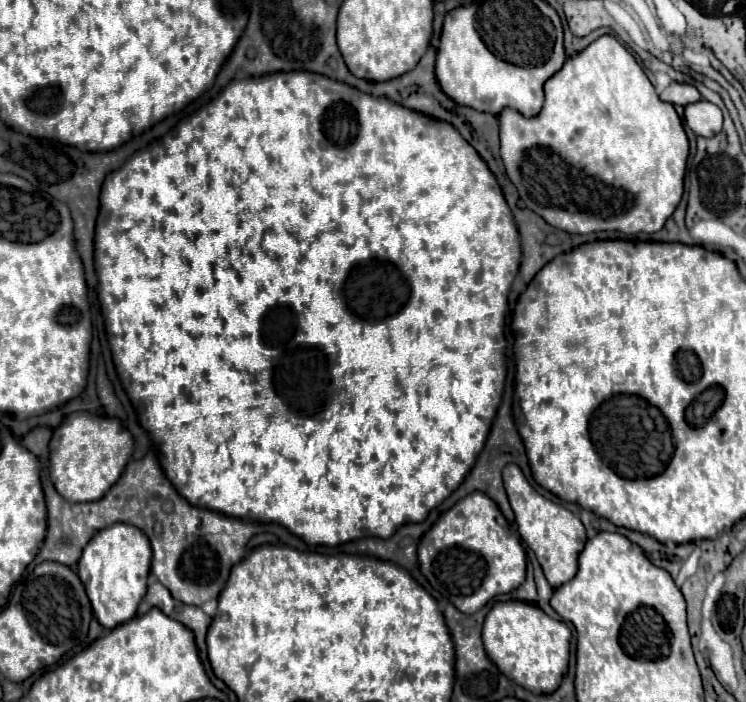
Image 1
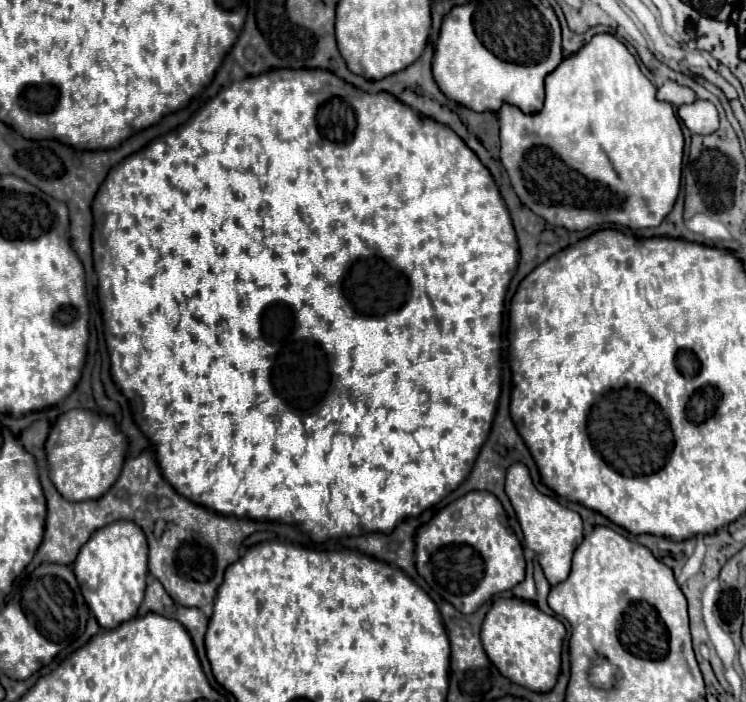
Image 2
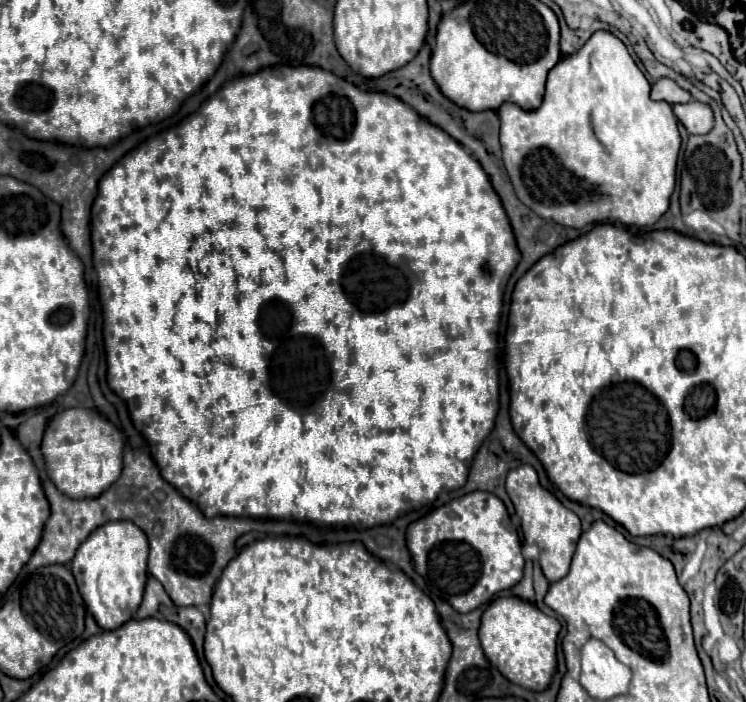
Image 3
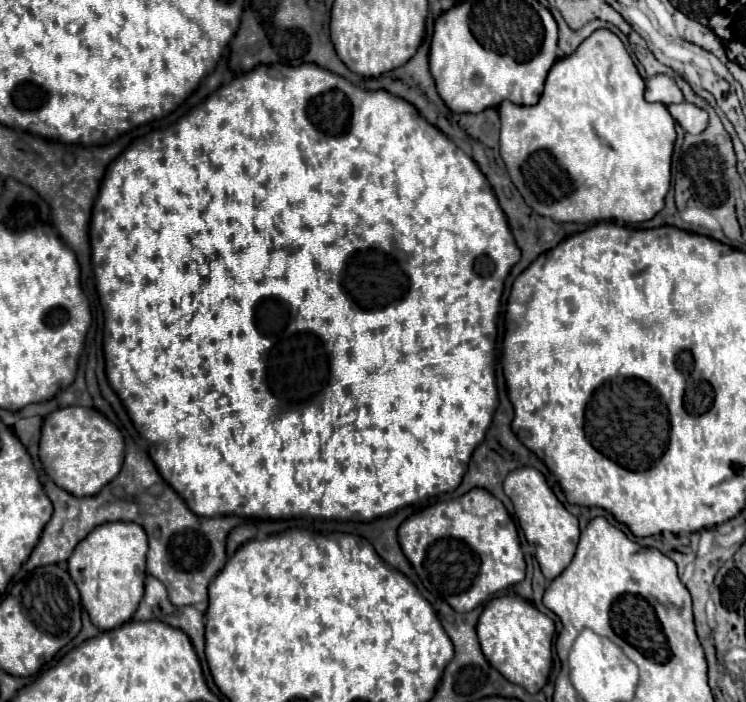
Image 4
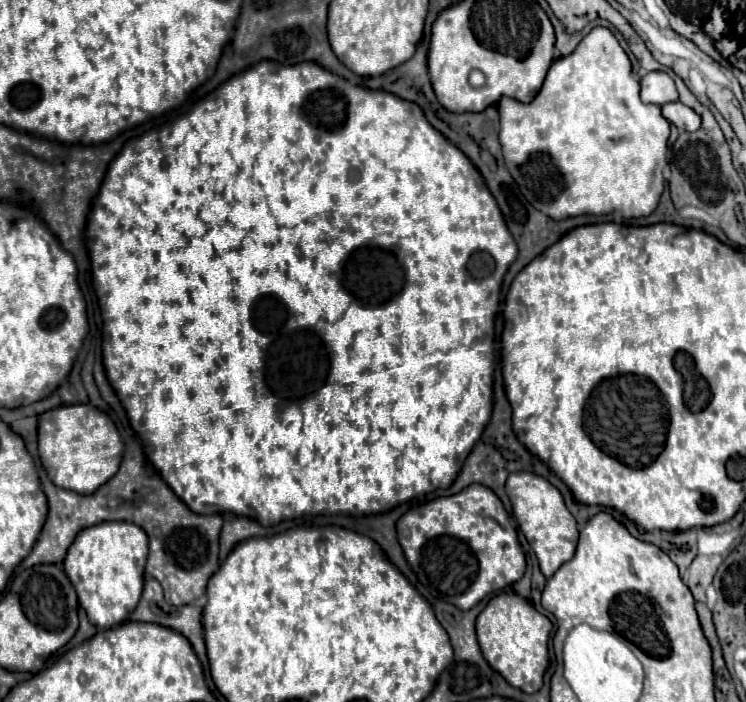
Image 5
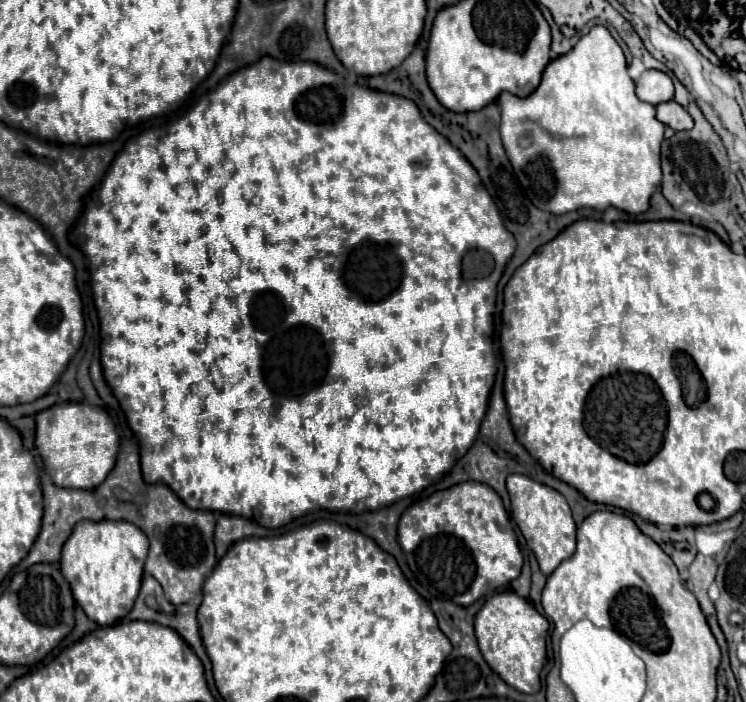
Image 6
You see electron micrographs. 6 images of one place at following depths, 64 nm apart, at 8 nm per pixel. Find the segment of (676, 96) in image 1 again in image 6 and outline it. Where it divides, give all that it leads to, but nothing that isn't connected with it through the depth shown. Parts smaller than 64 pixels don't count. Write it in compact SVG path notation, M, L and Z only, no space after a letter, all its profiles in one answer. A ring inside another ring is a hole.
M646 70L636 80L636 94L642 102L660 104L674 98L674 84L666 72L660 70Z

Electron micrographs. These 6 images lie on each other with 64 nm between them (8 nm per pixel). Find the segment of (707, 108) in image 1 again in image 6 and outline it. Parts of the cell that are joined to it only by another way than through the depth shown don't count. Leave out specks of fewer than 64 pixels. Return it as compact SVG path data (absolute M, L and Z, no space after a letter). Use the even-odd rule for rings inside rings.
M674 100L670 102L664 102L664 104L658 104L656 106L656 118L660 122L664 122L666 126L674 128L676 132L678 130L690 130L694 126L694 120L692 116L686 112L686 108L682 108L680 104L676 104Z

